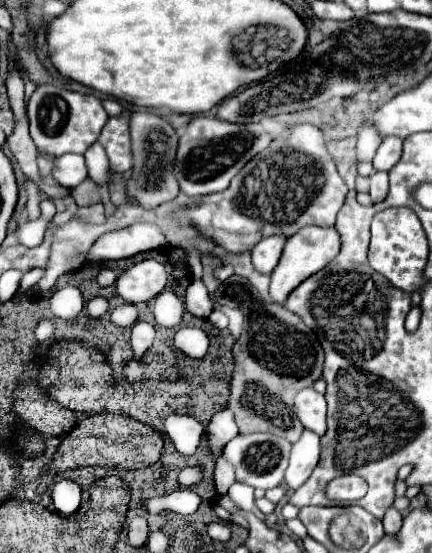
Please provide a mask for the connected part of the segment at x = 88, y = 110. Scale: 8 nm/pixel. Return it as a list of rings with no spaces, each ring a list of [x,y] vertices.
[[[51,84],[37,86],[37,90],[29,100],[27,114],[29,114],[31,138],[39,148],[39,152],[47,156],[61,156],[67,152],[83,154],[99,138],[105,122],[109,120],[99,98],[63,90]]]

